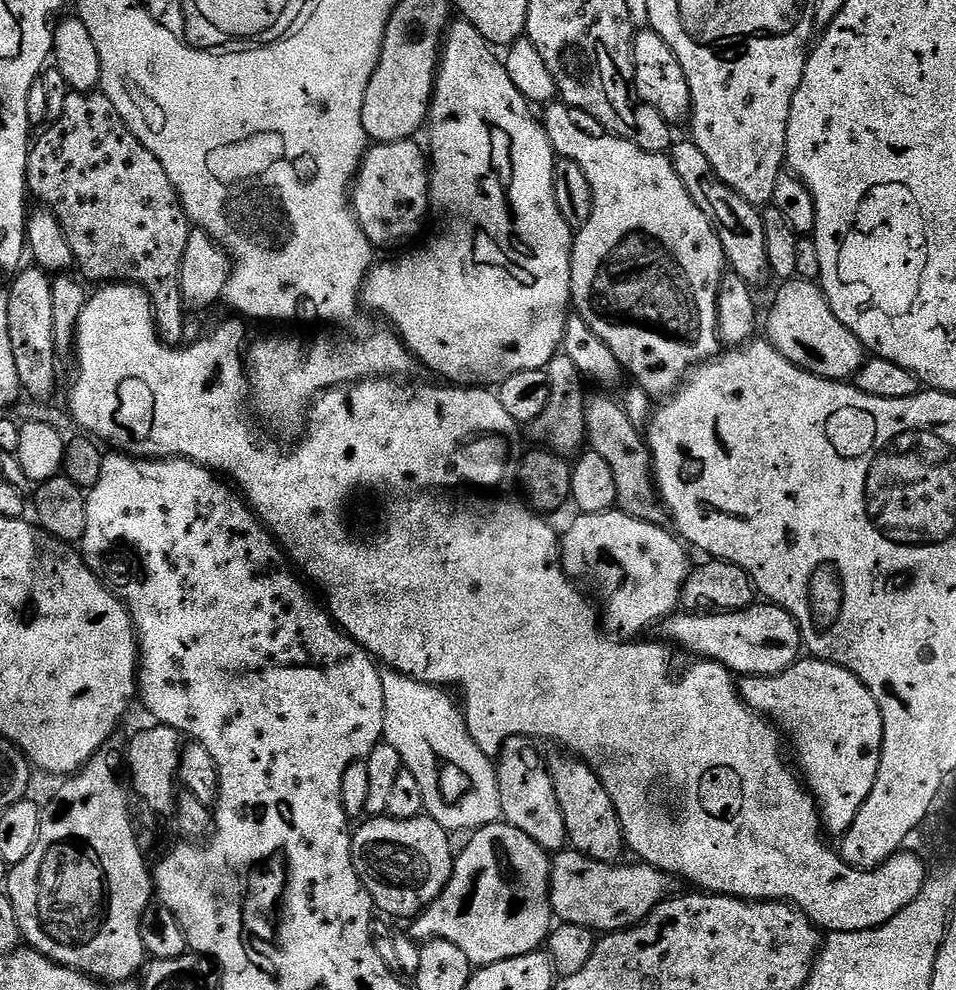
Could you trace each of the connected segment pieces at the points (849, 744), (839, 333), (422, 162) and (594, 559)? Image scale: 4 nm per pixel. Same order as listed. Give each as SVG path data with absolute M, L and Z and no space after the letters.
M801 658L782 674L743 677L738 687L740 697L753 712L771 720L785 737L792 736L792 748L796 751L794 764L817 802L823 831L829 837L843 837L854 818L858 818L858 810L864 808L866 798L870 798L870 790L874 790L878 778L884 723L874 694L870 694L867 686L850 670L815 658Z
M799 278L781 283L779 287L776 301L768 312L767 343L794 366L811 372L813 376L837 382L851 381L864 364L866 349L845 324L838 322L824 297L824 289L815 280Z
M411 139L369 147L360 171L354 177L350 188L350 207L366 238L374 246L400 244L418 235L424 228L424 219L429 219L430 164L425 149L423 152L416 143L415 139Z
M613 510L602 514L580 514L562 536L562 556L569 565L584 571L586 579L596 591L599 611L602 613L602 628L609 637L632 642L647 628L656 623L667 621L680 608L680 595L688 581L690 563L689 549L667 527L660 524L648 524L644 520L635 520L625 512Z

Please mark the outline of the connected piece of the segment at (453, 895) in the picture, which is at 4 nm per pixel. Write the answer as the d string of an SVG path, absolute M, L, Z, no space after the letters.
M497 822L486 826L485 828L477 828L471 833L468 845L464 848L464 853L460 857L455 857L454 863L451 865L452 879L448 881L442 895L436 897L429 903L423 912L419 913L411 921L412 929L410 935L417 942L431 942L434 940L445 940L454 946L458 946L458 950L462 950L462 954L466 954L466 958L476 968L485 968L491 964L498 962L506 962L510 958L518 958L525 956L531 952L539 952L547 945L548 937L554 927L554 917L552 914L552 900L548 897L548 892L552 888L552 860L549 853L538 846L538 842L534 842L534 838L530 838L526 834L522 834L522 830L518 830L514 826L510 826L507 822Z

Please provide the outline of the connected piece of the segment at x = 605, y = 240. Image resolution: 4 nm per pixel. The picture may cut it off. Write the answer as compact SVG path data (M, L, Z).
M553 102L547 105L545 116L542 116L544 130L547 132L557 157L569 160L577 164L586 174L586 182L590 182L592 191L592 213L590 222L582 226L574 236L572 241L572 302L571 307L575 315L581 316L590 330L598 336L610 348L614 358L619 362L621 369L625 373L629 372L634 379L640 383L640 388L644 392L649 392L652 396L668 398L675 393L676 389L684 383L686 377L693 370L709 363L721 351L720 333L716 331L716 303L720 293L720 283L726 271L726 261L722 242L718 242L718 234L712 229L712 223L706 218L699 204L690 198L682 178L674 170L671 159L667 155L659 152L644 152L639 146L631 142L621 143L621 148L617 152L608 152L607 135L591 136L588 132L583 132L576 125L577 117L573 109L563 102Z

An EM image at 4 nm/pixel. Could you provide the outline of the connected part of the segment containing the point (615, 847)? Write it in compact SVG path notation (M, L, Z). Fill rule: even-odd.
M549 755L546 763L554 782L554 794L558 798L562 818L566 822L568 844L575 851L603 864L619 861L619 856L626 852L624 827L620 824L621 811L602 786L600 777L580 758L572 761L568 756Z

